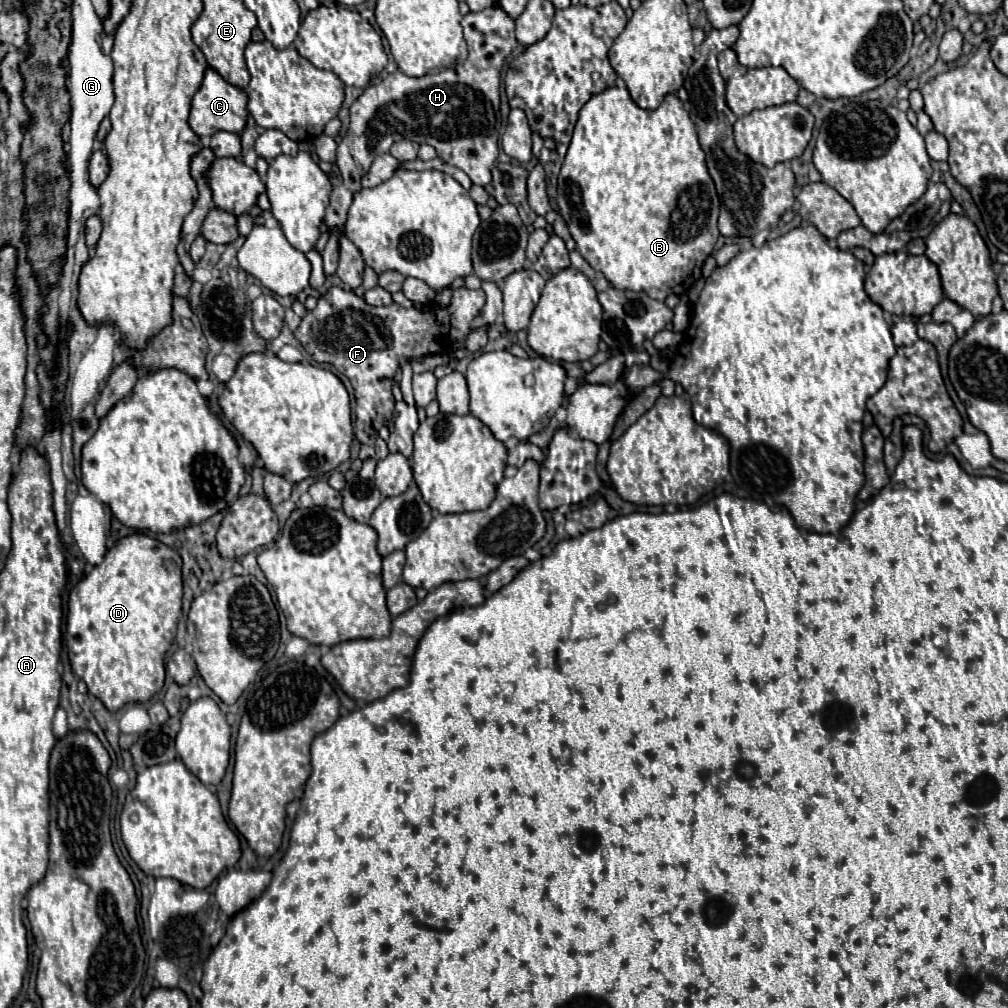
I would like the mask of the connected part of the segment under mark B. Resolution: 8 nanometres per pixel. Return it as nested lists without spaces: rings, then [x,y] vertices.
[[[607,88],[599,94],[595,94],[579,112],[579,120],[575,124],[575,132],[567,150],[567,156],[563,160],[561,172],[559,172],[559,192],[557,192],[557,206],[559,212],[563,216],[563,220],[567,222],[567,228],[573,236],[573,240],[577,242],[577,250],[581,252],[581,256],[591,264],[591,268],[603,272],[603,276],[615,286],[615,288],[627,288],[633,292],[645,292],[655,300],[665,300],[669,294],[685,294],[693,288],[693,284],[701,278],[701,268],[705,258],[713,252],[713,246],[719,238],[719,230],[717,230],[717,216],[719,216],[719,196],[715,192],[713,180],[707,172],[705,166],[705,152],[699,146],[697,140],[697,132],[695,132],[695,124],[689,118],[689,112],[683,110],[681,100],[675,94],[665,96],[665,100],[661,102],[661,106],[657,110],[643,110],[639,108],[627,88]]]

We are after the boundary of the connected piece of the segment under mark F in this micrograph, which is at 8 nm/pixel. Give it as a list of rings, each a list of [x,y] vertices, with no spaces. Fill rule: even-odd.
[[[335,286],[329,288],[317,302],[317,308],[307,312],[307,316],[301,320],[301,326],[295,330],[297,340],[305,346],[305,350],[315,358],[315,362],[327,362],[335,366],[341,374],[345,374],[353,388],[355,388],[355,414],[357,414],[357,440],[361,444],[375,444],[377,432],[383,424],[391,420],[391,412],[395,406],[393,394],[391,394],[391,384],[393,376],[403,360],[403,356],[427,356],[427,354],[449,354],[455,342],[465,342],[465,348],[469,352],[479,352],[481,348],[487,346],[489,342],[489,326],[481,326],[477,330],[471,328],[471,322],[481,314],[485,306],[485,292],[483,290],[469,290],[469,288],[459,288],[453,290],[451,302],[445,306],[445,312],[439,314],[429,306],[423,306],[421,310],[411,306],[405,308],[401,304],[391,304],[391,306],[367,306],[363,300],[355,300],[353,292],[345,292],[343,288]]]

